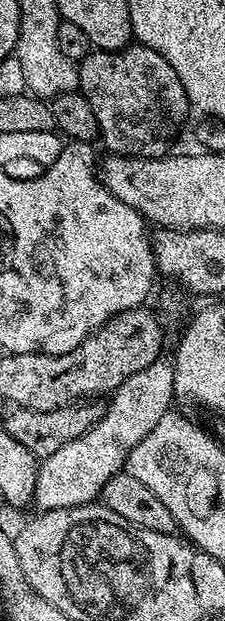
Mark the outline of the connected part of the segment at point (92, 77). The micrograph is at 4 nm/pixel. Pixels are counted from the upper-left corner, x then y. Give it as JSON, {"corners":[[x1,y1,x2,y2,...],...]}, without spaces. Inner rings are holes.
{"corners":[[131,43,122,51,94,50,80,60,79,91,97,117,100,140,110,154,138,159,162,158,191,106,169,61,156,50]]}

